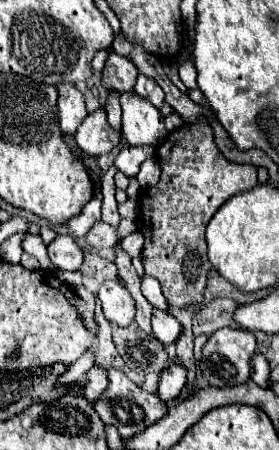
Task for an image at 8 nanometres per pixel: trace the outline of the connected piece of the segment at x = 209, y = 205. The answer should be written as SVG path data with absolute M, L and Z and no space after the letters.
M200 120L198 124L192 124L192 126L180 126L174 132L170 132L158 148L158 160L162 166L162 178L156 186L146 188L140 198L138 230L144 234L144 248L140 254L144 272L148 276L154 276L160 282L162 294L170 306L176 306L176 308L202 306L208 274L212 270L212 264L206 256L204 228L228 198L232 198L234 194L240 194L240 192L248 192L258 184L256 166L234 164L234 162L226 160L224 154L214 144L214 136L212 136L212 130L206 124L206 120Z

